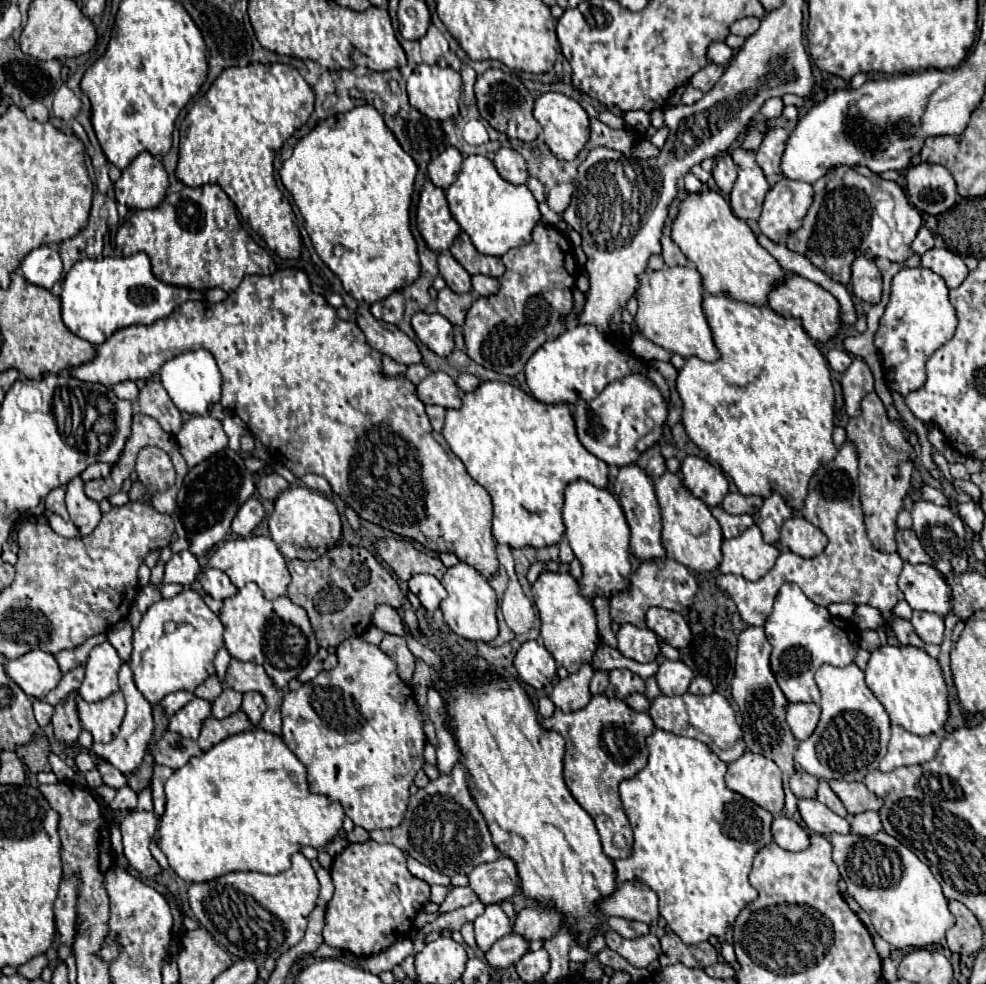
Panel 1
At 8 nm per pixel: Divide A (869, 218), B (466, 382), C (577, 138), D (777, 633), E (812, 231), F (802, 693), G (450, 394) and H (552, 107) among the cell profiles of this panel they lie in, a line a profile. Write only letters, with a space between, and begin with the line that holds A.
A E
B
C H
D F
G

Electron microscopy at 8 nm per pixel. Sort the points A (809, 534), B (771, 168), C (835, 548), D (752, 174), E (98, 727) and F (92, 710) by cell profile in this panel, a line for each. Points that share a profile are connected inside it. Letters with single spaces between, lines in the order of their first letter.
A
B
C
D
E F

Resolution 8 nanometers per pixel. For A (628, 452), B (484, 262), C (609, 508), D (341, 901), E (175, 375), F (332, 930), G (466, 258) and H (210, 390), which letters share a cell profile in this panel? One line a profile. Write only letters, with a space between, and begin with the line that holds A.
A
B G
C
D F
E H

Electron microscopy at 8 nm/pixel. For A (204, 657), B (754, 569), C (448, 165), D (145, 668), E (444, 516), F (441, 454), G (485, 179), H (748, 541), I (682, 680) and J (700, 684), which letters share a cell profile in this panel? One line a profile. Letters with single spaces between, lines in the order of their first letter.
A D
B H
C
E F
G
I
J

